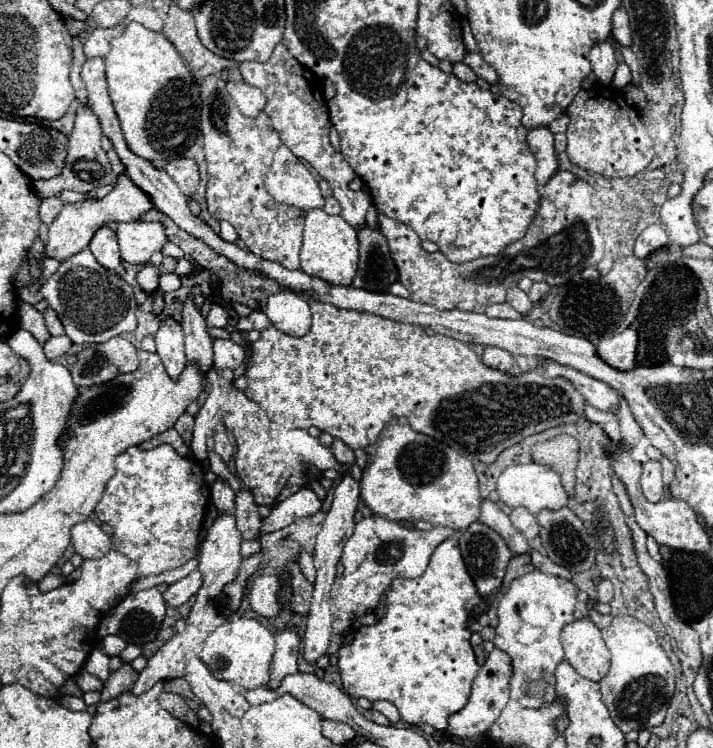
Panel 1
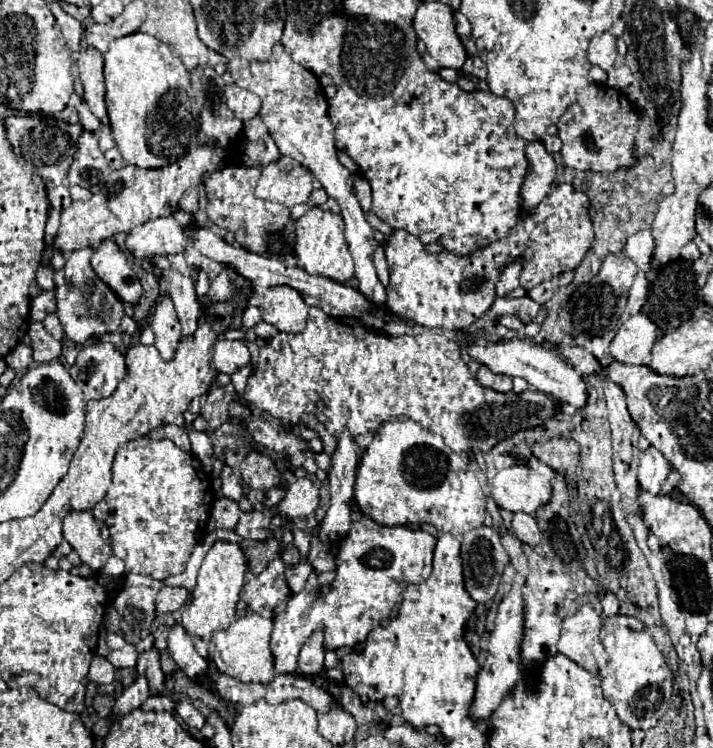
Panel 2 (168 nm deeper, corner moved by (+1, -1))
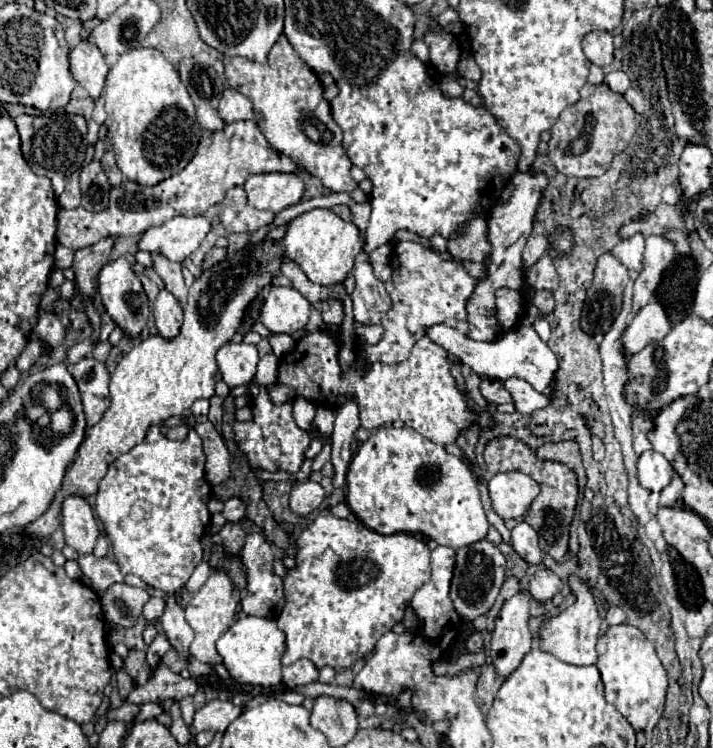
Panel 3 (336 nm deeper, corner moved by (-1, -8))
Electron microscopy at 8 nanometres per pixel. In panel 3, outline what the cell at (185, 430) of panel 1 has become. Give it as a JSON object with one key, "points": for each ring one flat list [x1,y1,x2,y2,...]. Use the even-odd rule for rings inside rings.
{"points":[[207,420,203,424,197,424,195,430,199,432,207,454,205,464,205,479,211,486,223,484,229,478,229,452,223,444,221,434,215,430,215,426]]}

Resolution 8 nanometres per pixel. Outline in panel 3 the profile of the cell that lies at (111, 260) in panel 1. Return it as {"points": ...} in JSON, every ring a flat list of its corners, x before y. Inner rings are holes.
{"points":[[117,258,115,262,109,262,103,266,103,270,99,272,99,292,103,298,105,312,113,318,113,322,123,330,127,338,137,338,147,324,149,302,147,302,141,280,131,270,131,264,125,258]]}

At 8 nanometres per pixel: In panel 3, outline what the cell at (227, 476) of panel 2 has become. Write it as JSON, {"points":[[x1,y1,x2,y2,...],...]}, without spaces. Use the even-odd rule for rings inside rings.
{"points":[[229,498,225,502,223,516,227,522,241,522,245,518,245,504,239,498]]}

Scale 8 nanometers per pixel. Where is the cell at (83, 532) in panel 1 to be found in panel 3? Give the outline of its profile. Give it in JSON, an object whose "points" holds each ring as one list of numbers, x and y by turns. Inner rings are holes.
{"points":[[67,496,61,506,65,542,79,554,91,554,99,536,99,526,93,518,89,502,81,496]]}

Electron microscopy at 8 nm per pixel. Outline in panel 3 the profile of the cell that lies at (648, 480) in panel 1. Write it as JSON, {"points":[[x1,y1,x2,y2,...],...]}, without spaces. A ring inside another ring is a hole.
{"points":[[647,450,639,456,637,472,639,472,641,486,645,486,651,492,661,492,675,476,669,460,655,450]]}

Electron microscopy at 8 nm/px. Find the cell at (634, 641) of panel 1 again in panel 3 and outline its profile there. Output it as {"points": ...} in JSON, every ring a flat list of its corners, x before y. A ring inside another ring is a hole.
{"points":[[619,624,611,626,599,638,597,654,599,658,595,666,599,668,605,684,605,700,613,704,635,730,651,732,663,714,667,692,667,672,663,670,653,644,639,628,631,624]]}

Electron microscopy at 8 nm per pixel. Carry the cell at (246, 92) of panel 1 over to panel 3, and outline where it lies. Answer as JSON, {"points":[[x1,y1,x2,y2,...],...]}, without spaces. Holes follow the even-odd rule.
{"points":[[227,88,219,100,219,118,223,122,237,122,237,120,253,120,253,104,249,98,239,94,233,88]]}

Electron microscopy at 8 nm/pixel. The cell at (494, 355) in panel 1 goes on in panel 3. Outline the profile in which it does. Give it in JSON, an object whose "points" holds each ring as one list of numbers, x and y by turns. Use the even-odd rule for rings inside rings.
{"points":[[483,378,481,380,481,394,487,402,491,404,505,404,511,402,511,394,503,388,503,384,499,380,491,380,491,378]]}

